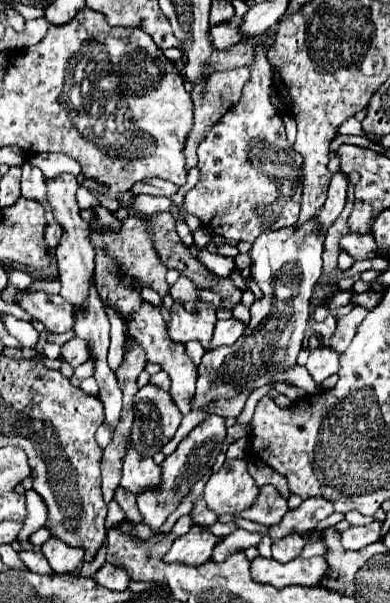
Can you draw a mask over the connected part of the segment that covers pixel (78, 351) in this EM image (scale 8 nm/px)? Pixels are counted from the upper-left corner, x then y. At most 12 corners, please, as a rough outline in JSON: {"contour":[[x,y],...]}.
{"contour":[[83,340],[63,344],[61,356],[71,366],[87,362],[89,350]]}

